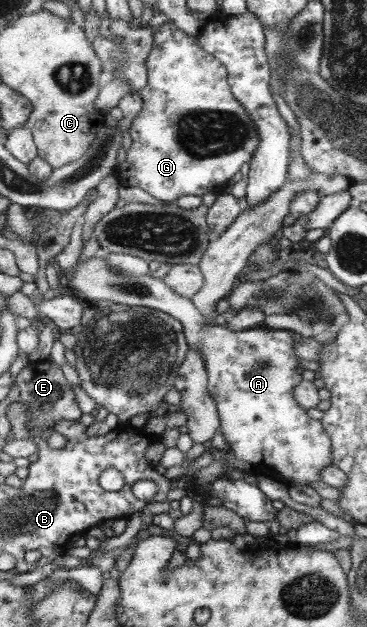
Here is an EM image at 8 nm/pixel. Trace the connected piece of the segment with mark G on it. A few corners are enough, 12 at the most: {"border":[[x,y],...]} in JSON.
{"border":[[171,21],[115,174],[164,201],[261,144],[226,66]]}

